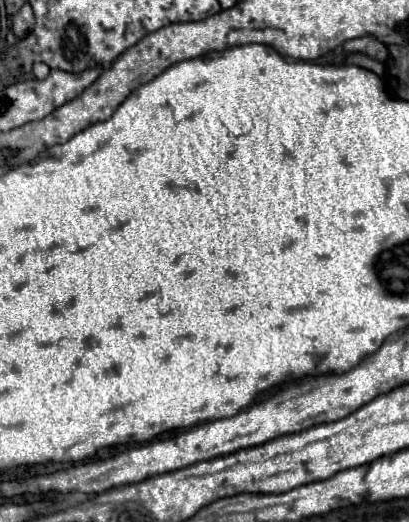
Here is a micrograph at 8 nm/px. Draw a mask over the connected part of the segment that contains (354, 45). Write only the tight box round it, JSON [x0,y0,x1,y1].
[343,35,387,61]

